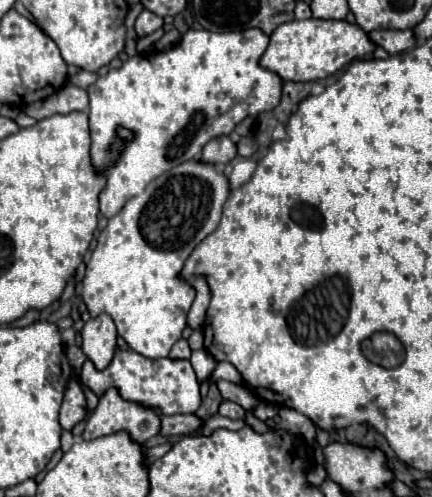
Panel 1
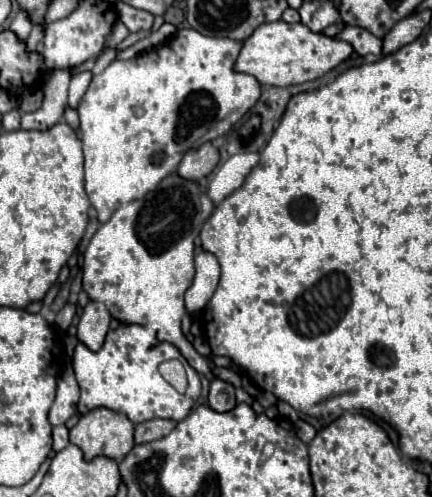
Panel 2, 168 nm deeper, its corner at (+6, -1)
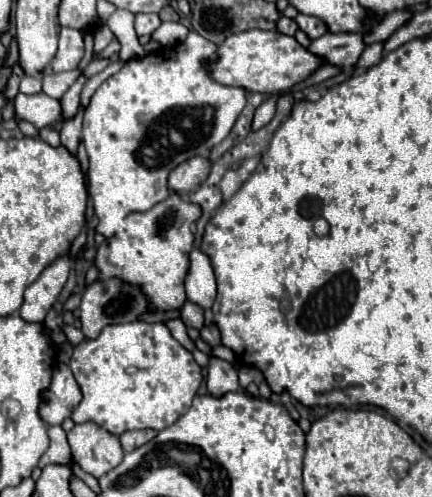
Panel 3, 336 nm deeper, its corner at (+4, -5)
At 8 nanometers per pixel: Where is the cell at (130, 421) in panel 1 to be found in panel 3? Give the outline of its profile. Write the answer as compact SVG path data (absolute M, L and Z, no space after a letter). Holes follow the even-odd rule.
M93 421L75 425L67 433L67 439L79 467L97 479L115 469L119 461L123 461L125 453L119 445L119 437L95 425Z

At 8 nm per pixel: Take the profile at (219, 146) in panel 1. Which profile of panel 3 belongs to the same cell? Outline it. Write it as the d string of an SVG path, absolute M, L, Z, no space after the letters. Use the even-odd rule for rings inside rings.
M191 157L183 161L179 167L175 167L169 175L169 187L177 193L189 193L195 187L199 187L211 171L211 161L207 157Z

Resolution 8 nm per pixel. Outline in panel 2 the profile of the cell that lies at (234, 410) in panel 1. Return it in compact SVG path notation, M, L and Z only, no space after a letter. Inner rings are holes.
M215 377L211 381L211 389L209 389L209 405L215 409L215 411L229 411L233 409L233 405L237 405L235 401L235 389L231 383Z

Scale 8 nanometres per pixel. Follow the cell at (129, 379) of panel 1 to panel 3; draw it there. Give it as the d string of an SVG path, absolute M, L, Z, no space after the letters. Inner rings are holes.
M133 321L133 323L109 325L101 331L97 339L89 341L85 339L75 347L69 366L83 391L83 399L73 411L71 419L75 423L93 421L115 435L123 435L125 431L131 429L163 431L171 427L179 417L183 417L183 413L187 413L203 381L201 367L195 363L193 355L171 337L165 323Z

